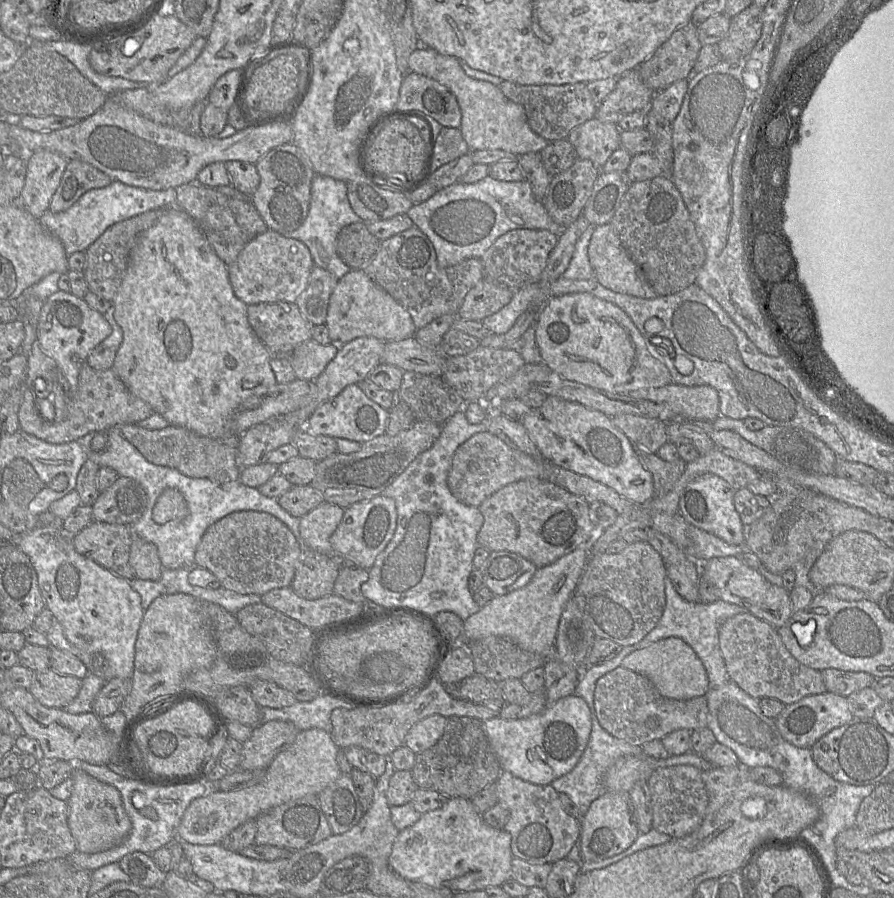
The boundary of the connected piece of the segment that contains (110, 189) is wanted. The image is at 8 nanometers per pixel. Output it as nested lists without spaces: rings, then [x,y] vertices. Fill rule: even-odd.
[[[113,180],[106,187],[88,190],[66,211],[53,213],[50,209],[46,210],[39,221],[46,231],[62,242],[66,254],[70,256],[77,251],[85,252],[108,227],[117,222],[150,210],[175,206],[176,195],[175,188],[148,190]]]

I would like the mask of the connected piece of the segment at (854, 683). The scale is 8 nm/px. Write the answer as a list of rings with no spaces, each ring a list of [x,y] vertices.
[[[828,668],[821,671],[827,692],[844,697],[865,687],[872,687],[876,678],[867,672],[843,671]]]

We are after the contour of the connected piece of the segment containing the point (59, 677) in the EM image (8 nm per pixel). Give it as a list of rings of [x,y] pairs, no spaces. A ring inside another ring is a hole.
[[[48,668],[35,671],[29,691],[46,707],[65,708],[77,697],[81,687],[81,679]]]

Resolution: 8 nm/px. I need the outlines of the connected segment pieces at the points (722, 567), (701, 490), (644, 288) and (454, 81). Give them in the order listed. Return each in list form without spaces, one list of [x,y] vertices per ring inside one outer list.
[[[740,556],[714,557],[698,563],[701,576],[715,587],[721,600],[744,607],[776,629],[783,626],[792,615],[789,591],[769,582],[757,569],[747,566]]]
[[[711,473],[700,475],[683,490],[677,513],[687,523],[714,534],[729,544],[742,545],[745,543],[746,527],[735,509],[734,493],[735,489],[721,477]]]
[[[611,223],[595,227],[588,246],[588,258],[594,270],[595,279],[604,287],[643,299],[653,299],[658,296],[641,268],[630,258],[622,246]]]
[[[416,49],[408,59],[409,71],[432,78],[447,87],[456,97],[461,110],[460,131],[469,150],[503,150],[514,155],[539,153],[548,141],[537,135],[529,126],[525,110],[502,93],[498,86],[469,77],[459,59],[443,55],[434,49]]]

